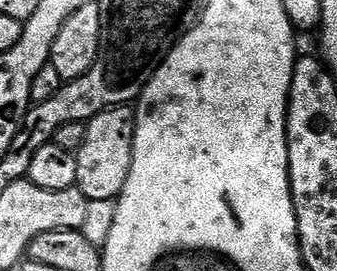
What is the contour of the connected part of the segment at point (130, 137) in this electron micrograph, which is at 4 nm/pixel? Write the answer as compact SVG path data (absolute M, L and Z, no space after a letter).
M131 106L111 107L98 113L86 123L86 141L74 153L78 161L76 186L88 199L110 201L119 199L130 177L134 157L134 129L136 113Z

